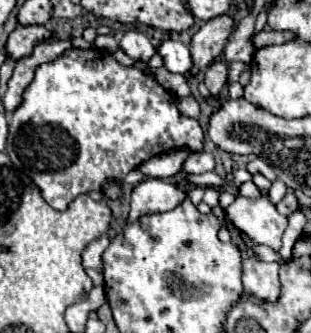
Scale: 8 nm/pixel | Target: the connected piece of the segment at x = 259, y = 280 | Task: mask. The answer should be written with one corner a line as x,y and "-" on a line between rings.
242,251
242,261
244,261
244,273
242,273
242,283
244,291
248,295
274,301
278,299
280,293
280,281
278,281
278,263
266,263
258,259
252,253

